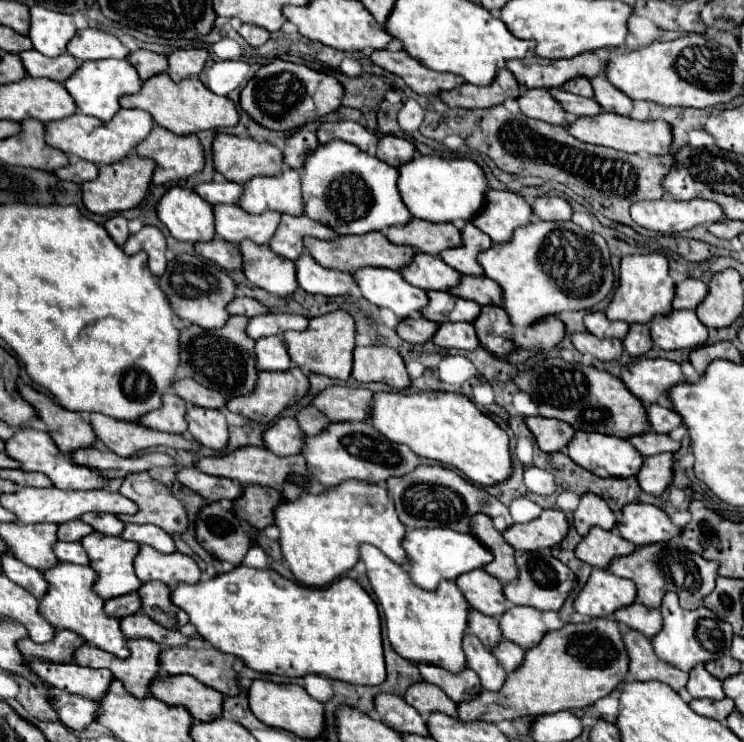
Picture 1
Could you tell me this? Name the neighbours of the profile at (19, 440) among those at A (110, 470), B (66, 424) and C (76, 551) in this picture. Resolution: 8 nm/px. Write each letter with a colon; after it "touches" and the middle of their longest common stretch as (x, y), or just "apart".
A: touches (86, 466)
B: touches (56, 444)
C: apart

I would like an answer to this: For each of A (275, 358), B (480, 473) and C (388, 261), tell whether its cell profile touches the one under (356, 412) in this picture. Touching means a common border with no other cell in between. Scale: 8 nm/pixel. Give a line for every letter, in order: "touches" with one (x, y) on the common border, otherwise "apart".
A: apart
B: touches (367, 406)
C: apart

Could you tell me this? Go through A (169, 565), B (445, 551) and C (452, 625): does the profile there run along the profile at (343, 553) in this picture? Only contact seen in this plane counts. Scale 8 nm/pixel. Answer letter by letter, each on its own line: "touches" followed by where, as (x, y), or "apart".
A: apart
B: touches (403, 548)
C: touches (378, 550)

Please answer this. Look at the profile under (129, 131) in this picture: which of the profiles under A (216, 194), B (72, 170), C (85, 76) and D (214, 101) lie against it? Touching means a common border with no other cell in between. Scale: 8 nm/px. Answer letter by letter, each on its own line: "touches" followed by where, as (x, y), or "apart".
A: apart
B: touches (86, 160)
C: touches (99, 118)
D: touches (142, 110)

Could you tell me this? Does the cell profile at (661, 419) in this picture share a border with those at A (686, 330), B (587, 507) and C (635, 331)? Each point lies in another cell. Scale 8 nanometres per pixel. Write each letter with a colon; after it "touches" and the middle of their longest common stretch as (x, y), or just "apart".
A: apart
B: apart
C: apart

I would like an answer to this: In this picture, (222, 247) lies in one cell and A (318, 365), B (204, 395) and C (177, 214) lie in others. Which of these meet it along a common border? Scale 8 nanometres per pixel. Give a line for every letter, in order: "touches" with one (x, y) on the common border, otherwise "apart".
A: apart
B: apart
C: touches (204, 242)

